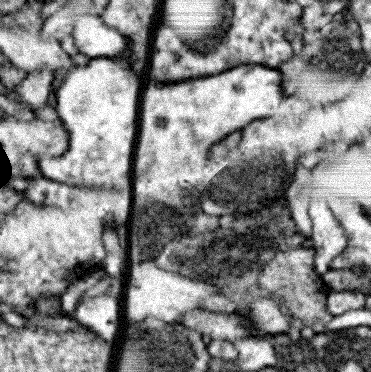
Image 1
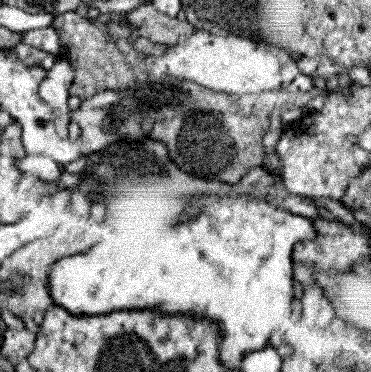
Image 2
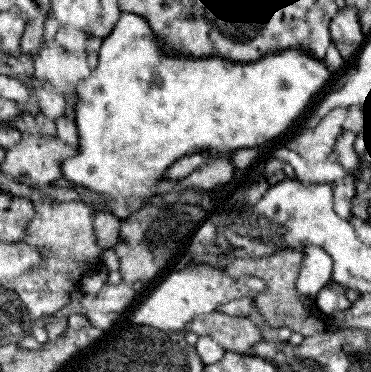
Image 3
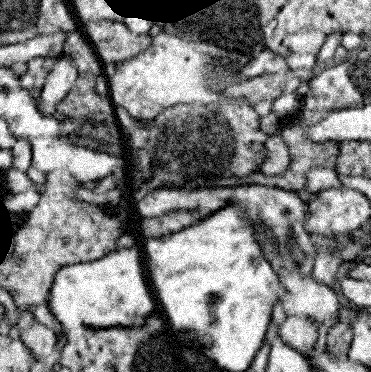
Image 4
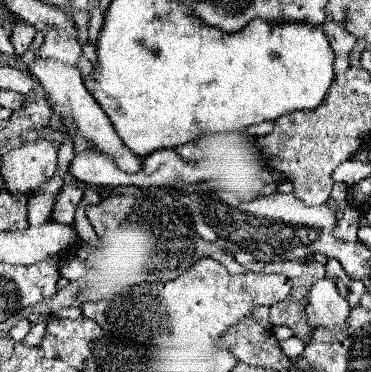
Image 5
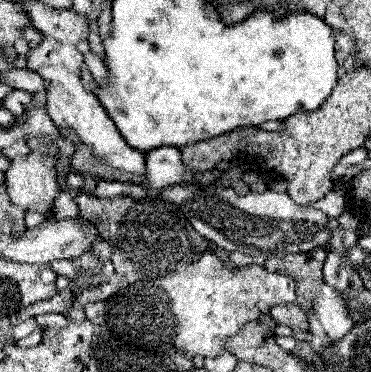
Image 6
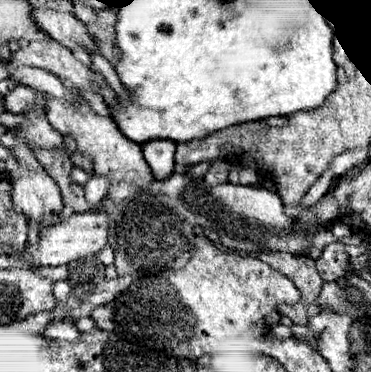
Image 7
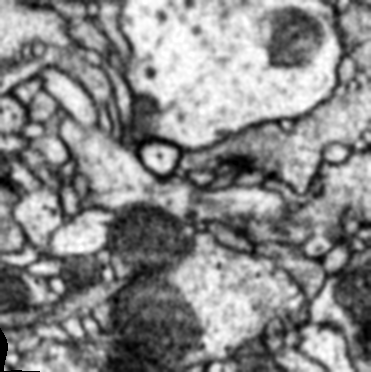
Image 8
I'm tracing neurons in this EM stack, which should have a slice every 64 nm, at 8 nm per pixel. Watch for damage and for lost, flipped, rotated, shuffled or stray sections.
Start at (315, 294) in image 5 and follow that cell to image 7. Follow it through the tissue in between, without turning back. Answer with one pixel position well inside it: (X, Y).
(333, 327)

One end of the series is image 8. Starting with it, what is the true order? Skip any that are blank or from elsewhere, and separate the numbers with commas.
8, 7, 6, 5, 4, 3, 2, 1

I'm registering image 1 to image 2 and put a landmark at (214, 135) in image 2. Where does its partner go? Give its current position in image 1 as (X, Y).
(145, 245)

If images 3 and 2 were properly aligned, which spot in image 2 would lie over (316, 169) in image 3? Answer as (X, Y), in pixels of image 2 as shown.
(35, 166)

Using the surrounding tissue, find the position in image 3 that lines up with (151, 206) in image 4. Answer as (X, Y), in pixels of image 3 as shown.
(218, 174)

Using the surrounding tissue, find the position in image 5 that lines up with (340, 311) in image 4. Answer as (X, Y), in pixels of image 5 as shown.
(23, 60)

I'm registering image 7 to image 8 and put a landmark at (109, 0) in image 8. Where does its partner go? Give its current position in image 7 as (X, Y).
(109, 12)

